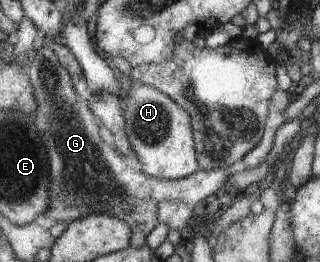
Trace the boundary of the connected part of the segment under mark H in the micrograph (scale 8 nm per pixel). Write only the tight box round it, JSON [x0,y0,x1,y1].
[123,85,201,180]

